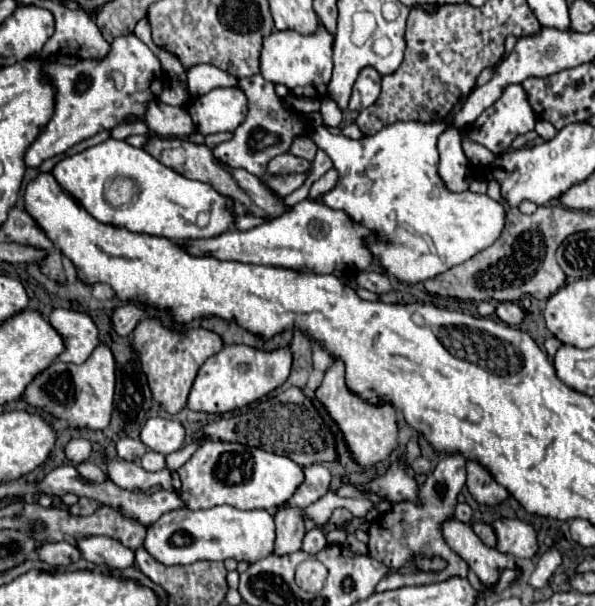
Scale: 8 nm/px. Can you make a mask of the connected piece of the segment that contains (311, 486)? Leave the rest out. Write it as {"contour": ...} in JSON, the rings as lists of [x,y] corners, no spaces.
{"contour":[[[313,463],[313,465],[305,465],[303,469],[303,483],[297,487],[297,491],[293,493],[293,497],[287,501],[287,505],[297,505],[301,509],[309,507],[311,503],[315,503],[319,497],[323,497],[329,491],[329,483],[331,483],[331,475],[327,471],[327,467],[323,467],[321,463]]]}

